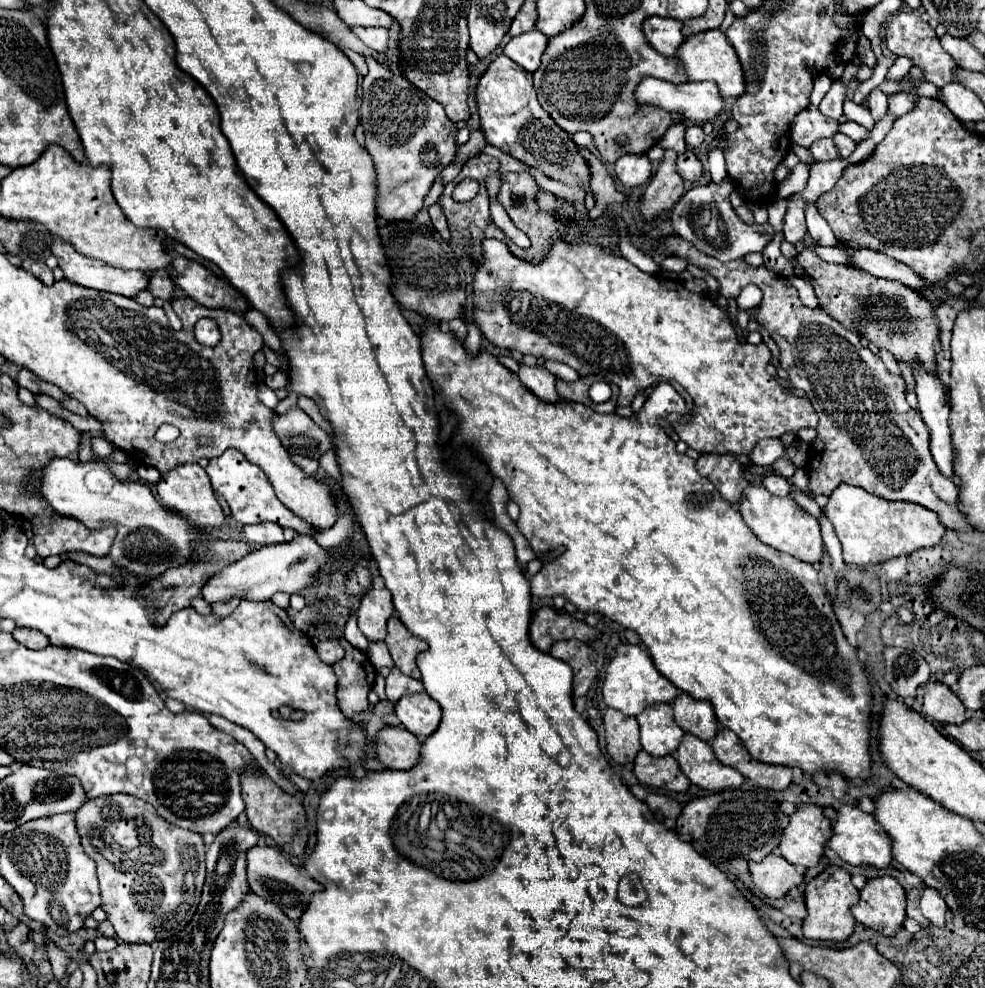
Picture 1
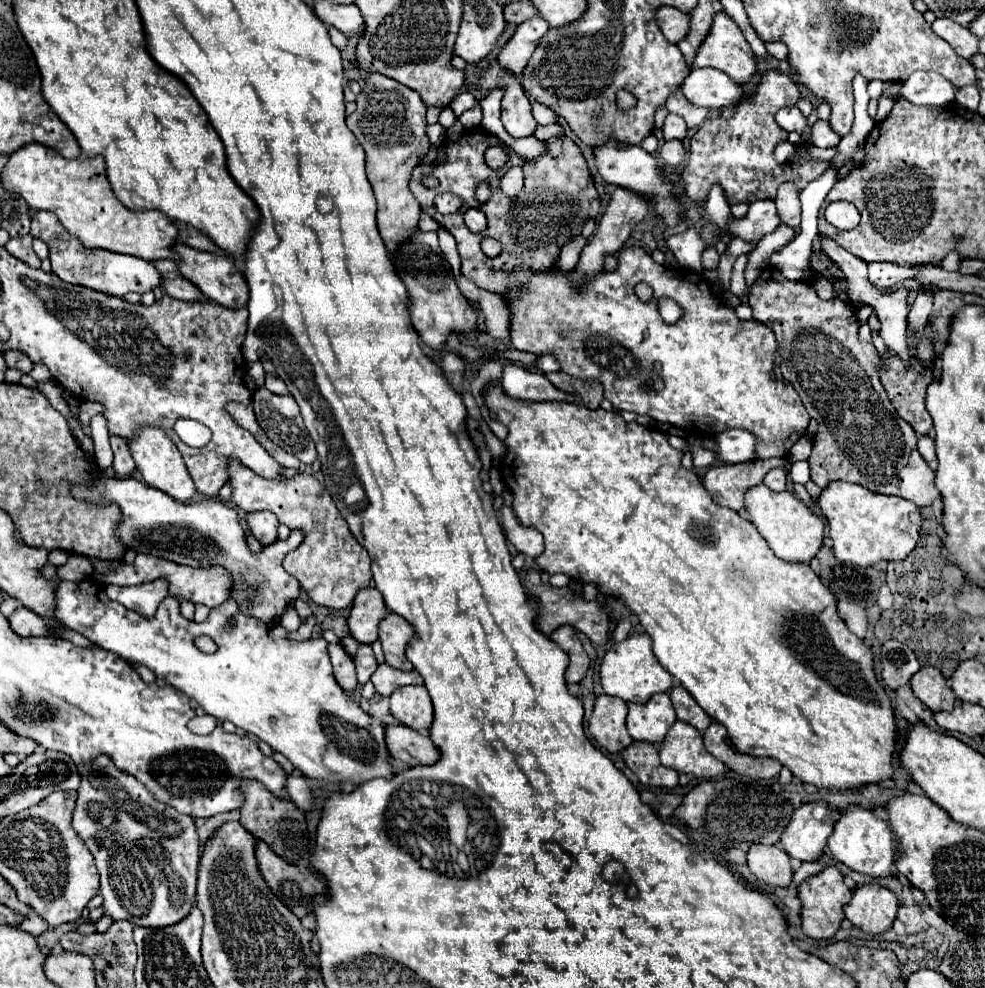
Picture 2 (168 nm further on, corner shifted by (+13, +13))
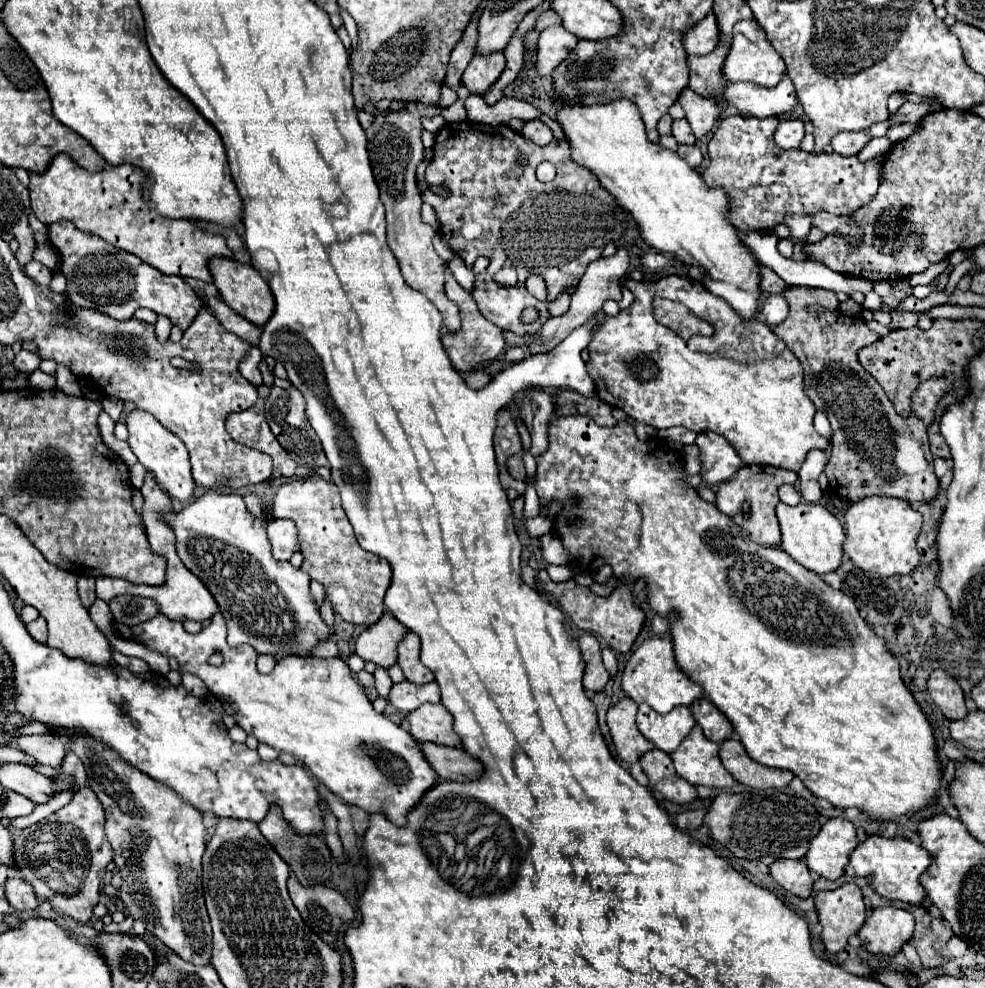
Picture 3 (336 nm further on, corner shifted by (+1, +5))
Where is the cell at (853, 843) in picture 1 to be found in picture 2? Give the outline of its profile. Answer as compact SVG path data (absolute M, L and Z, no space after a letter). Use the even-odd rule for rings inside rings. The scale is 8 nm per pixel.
M849 805L841 811L841 817L835 821L833 833L827 841L833 857L853 871L871 875L871 877L889 877L893 875L893 853L897 849L895 835L887 827L887 823L873 815L871 809L863 809L859 805Z

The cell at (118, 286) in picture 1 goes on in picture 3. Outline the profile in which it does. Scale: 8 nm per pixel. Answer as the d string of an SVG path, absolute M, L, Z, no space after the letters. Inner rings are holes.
M71 221L51 223L49 231L49 243L57 249L61 257L61 273L67 279L65 313L71 313L75 307L97 309L99 313L107 313L111 319L125 321L133 317L135 309L147 307L157 315L169 317L181 331L187 331L195 313L205 307L203 299L183 281L183 277L165 275L139 257L123 249L115 249L101 237L79 231Z

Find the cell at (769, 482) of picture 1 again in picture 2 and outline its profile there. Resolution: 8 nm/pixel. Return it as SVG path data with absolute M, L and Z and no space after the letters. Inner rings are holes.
M775 467L775 469L771 469L767 475L765 475L765 479L763 479L763 483L769 487L769 489L773 489L773 491L783 491L785 489L785 469L783 467Z

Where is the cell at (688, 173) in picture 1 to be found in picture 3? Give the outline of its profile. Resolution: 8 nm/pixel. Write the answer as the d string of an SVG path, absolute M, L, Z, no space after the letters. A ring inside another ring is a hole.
M679 145L679 151L677 151L691 167L699 167L701 161L703 161L703 153L697 145Z

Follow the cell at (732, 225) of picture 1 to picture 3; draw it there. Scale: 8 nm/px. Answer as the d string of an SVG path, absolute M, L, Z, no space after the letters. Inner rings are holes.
M787 215L785 217L785 223L789 225L791 229L791 237L793 241L805 241L809 231L811 231L811 215Z

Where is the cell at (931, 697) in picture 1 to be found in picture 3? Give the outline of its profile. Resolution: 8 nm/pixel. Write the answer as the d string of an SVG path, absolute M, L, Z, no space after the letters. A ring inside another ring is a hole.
M935 669L927 681L927 687L933 701L947 719L953 721L953 719L963 719L967 715L963 691L949 673L945 673L943 669Z

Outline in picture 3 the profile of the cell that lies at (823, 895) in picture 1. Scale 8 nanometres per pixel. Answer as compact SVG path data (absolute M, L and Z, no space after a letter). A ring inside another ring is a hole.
M847 883L835 891L823 891L815 897L819 923L823 925L823 943L829 953L845 949L847 939L857 935L865 923L865 903L859 887Z

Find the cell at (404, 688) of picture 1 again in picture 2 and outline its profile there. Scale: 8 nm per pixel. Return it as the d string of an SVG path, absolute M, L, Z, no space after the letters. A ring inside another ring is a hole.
M383 663L377 667L377 671L373 673L371 677L373 685L375 685L375 691L383 697L389 697L395 689L403 687L403 685L421 685L423 683L423 677L417 673L417 671L399 671L399 669L393 669L391 665Z

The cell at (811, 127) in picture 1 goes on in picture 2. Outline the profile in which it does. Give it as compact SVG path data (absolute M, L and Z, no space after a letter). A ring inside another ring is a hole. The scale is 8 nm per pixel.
M789 105L789 107L781 107L775 115L775 121L781 129L785 131L797 131L799 135L803 135L803 131L807 129L807 117L799 111L797 105Z

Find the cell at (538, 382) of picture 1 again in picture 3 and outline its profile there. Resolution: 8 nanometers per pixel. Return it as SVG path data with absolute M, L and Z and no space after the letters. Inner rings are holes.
M529 391L529 397L521 405L521 417L531 433L531 449L529 453L533 457L547 451L549 439L547 439L547 425L555 411L553 399L543 391Z

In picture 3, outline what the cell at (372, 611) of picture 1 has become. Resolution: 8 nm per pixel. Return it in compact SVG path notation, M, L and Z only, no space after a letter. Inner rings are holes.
M385 613L375 625L365 629L357 639L357 655L365 661L389 669L397 663L397 645L403 639L407 629L395 621L393 615Z

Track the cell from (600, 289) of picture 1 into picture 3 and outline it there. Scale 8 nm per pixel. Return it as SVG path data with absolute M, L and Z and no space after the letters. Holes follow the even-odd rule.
M667 275L659 281L625 281L625 287L635 295L635 303L615 317L605 315L603 325L589 343L591 361L587 363L587 371L595 381L597 395L603 401L655 429L681 425L695 433L719 433L735 447L745 465L773 465L799 471L809 451L827 451L829 441L813 427L817 409L805 395L801 363L765 323L743 321L723 299L703 289L703 283L695 279L689 281L681 275ZM653 297L665 297L687 305L695 315L701 315L703 321L713 325L715 333L711 337L695 335L689 341L679 339L655 321L651 307Z

